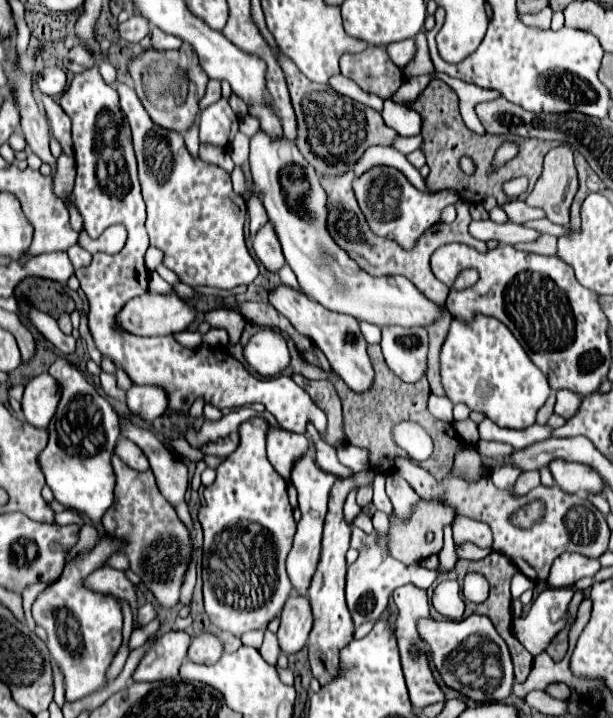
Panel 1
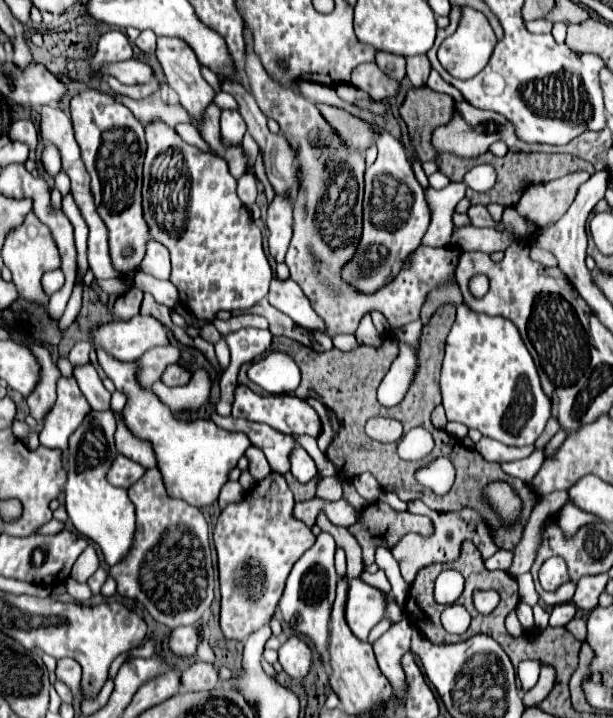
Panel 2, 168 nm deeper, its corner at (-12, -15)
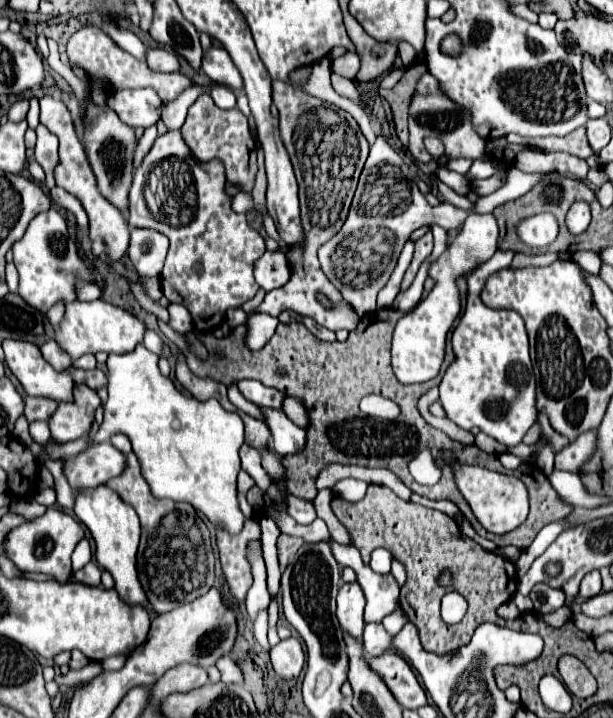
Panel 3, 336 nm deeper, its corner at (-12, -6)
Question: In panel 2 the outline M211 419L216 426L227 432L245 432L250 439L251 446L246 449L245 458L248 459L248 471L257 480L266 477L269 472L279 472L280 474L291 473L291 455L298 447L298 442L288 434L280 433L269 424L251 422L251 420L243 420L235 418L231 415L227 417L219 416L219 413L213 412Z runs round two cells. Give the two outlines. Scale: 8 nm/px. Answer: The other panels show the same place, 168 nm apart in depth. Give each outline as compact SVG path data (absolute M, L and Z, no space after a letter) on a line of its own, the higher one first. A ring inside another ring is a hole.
M213 412L211 419L216 426L227 432L245 432L251 445L258 446L264 452L271 471L282 475L291 473L291 455L299 446L293 436L280 433L269 424L251 422L231 415L223 417Z
M251 445L246 449L245 458L248 459L248 471L257 480L266 477L271 472L271 466L266 455L258 446Z

